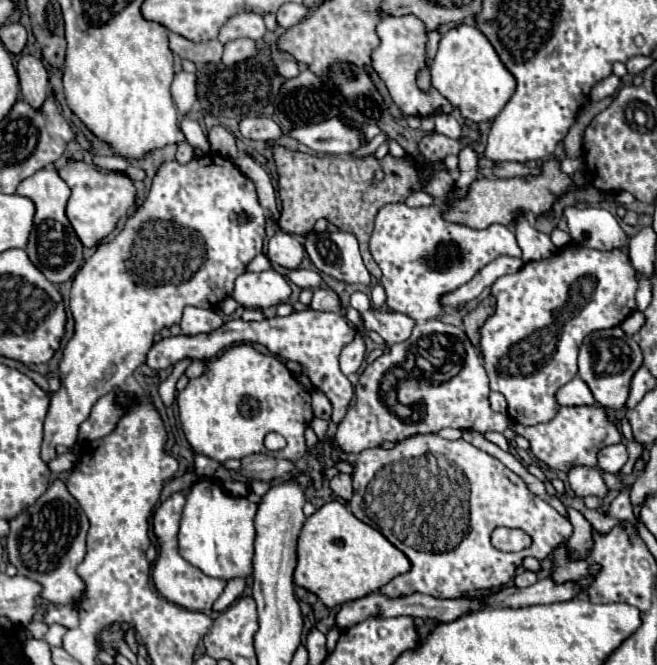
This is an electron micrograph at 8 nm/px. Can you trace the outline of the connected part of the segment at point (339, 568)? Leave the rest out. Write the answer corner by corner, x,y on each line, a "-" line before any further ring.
330,501
308,517
302,527
294,583
312,591
326,607
336,607
378,591
382,585
390,583
396,575
402,575
408,569
410,561
406,561
402,551
394,549
382,533
356,519
340,501

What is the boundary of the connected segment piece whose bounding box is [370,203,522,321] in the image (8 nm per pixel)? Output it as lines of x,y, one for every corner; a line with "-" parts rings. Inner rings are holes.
406,203
384,205
378,211
378,217
374,223
374,233
370,237
370,253
382,271
380,285
386,291
386,305
396,313
404,313
408,317
414,317
414,321
428,321
428,319
440,317
442,297
446,293
452,293
458,287
466,285
468,281
472,281
472,277
484,265
494,261
494,257
498,257
498,255
520,257
522,255
510,227
494,224
484,230
476,231
476,229
464,225
444,221
440,211
442,211
440,205
428,205
428,207
408,207
-
454,241
458,243
458,247
452,245

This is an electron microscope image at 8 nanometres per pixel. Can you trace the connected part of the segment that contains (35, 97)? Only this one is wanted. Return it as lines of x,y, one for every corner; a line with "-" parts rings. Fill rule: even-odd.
22,55
16,69
18,69
18,79
20,79
24,101
30,103
34,109
40,109
48,97
46,65
32,55

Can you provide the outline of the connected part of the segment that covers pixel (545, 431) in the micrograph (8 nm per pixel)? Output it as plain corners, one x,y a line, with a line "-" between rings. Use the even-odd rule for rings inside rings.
582,405
582,407
560,407
552,421
538,423
532,427
524,427
520,423
510,421
510,427
516,435
522,435
530,441
532,453
544,461
552,469
560,469
566,473
570,465
590,465
596,467
596,455
600,449
620,443
622,433
616,423
606,415
606,409
600,405

